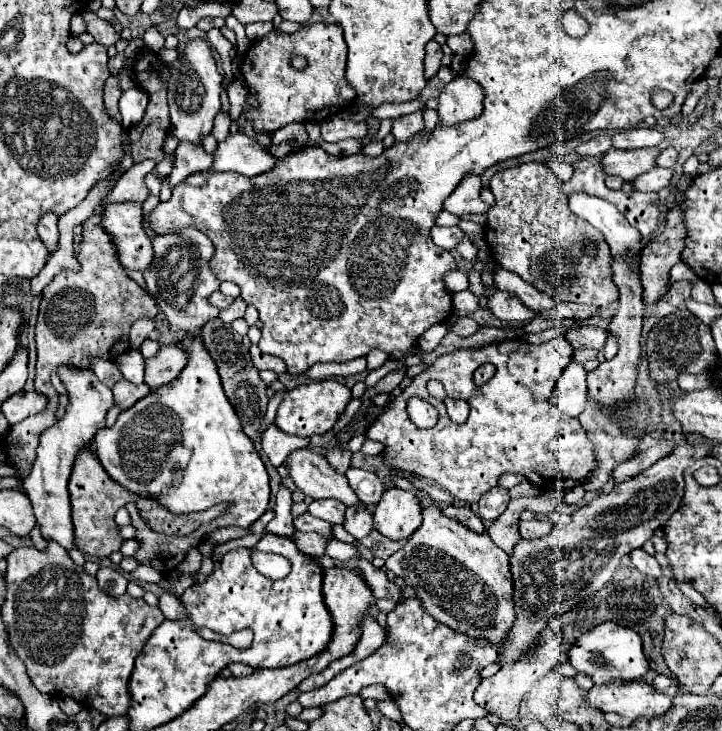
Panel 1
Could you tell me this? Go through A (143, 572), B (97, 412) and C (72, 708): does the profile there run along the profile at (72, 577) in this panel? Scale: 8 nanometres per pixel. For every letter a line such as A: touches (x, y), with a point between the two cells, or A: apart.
A: apart
B: touches (58, 543)
C: touches (71, 697)

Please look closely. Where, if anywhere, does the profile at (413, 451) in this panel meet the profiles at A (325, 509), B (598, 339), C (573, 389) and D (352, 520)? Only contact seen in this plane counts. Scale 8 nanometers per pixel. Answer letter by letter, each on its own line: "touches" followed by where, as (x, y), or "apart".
A: apart
B: touches (568, 342)
C: touches (552, 394)
D: apart

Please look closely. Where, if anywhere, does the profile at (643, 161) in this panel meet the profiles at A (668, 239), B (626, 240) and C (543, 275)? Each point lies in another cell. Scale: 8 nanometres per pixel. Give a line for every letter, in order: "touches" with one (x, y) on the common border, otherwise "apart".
A: apart
B: apart
C: touches (602, 166)

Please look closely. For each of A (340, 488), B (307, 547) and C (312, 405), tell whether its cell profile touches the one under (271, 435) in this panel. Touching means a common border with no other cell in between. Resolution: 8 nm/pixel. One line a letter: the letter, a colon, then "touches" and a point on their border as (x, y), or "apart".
A: touches (294, 449)
B: apart
C: touches (289, 433)

